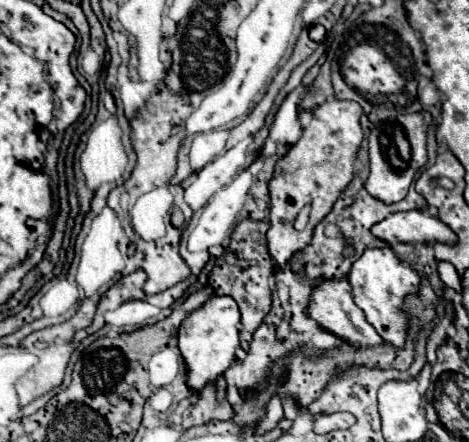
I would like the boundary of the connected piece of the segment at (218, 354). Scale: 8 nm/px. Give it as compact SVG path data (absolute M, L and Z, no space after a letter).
M215 296L199 310L183 320L179 328L179 350L187 368L187 388L201 392L207 384L215 382L233 362L239 348L239 308L229 296Z

